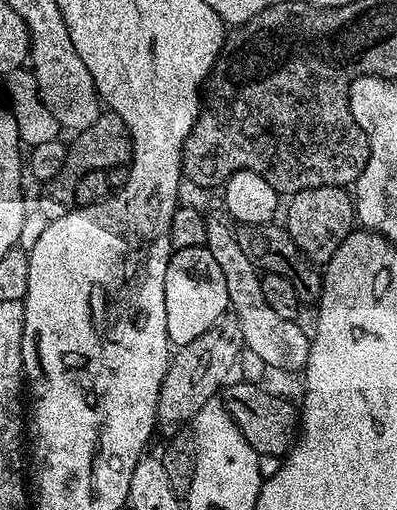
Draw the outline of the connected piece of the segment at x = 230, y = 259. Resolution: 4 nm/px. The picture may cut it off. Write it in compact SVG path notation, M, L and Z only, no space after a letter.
M214 219L208 221L206 247L217 260L218 267L226 278L228 304L233 316L239 320L239 326L242 327L245 348L258 355L271 370L296 372L303 370L311 353L309 334L304 333L297 320L283 319L282 315L275 314L262 294L259 270L248 259L246 249L238 243L234 229L231 229L233 226L227 220L224 221Z

